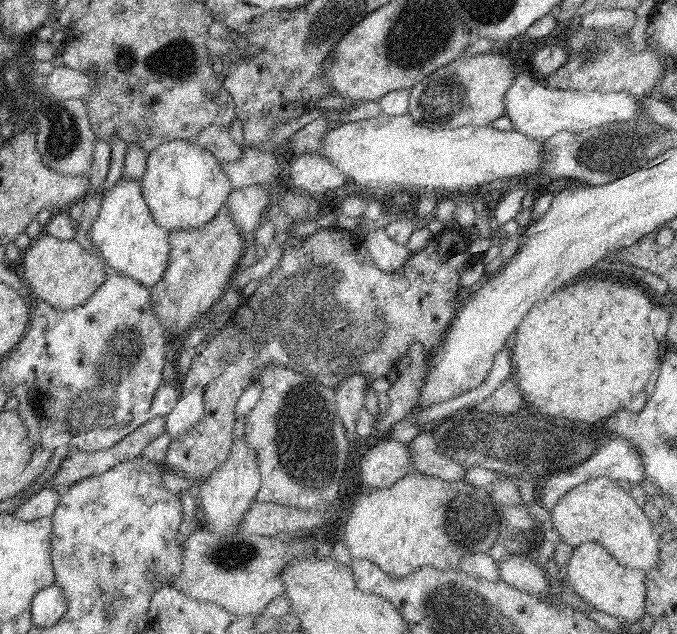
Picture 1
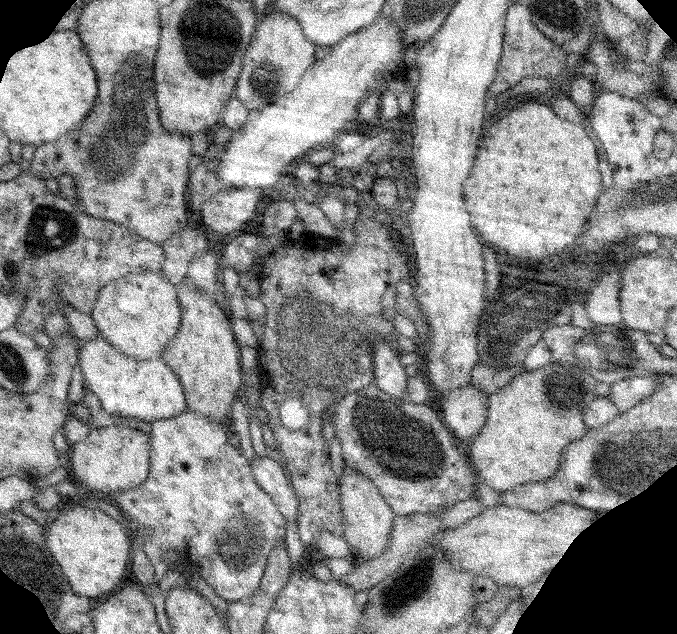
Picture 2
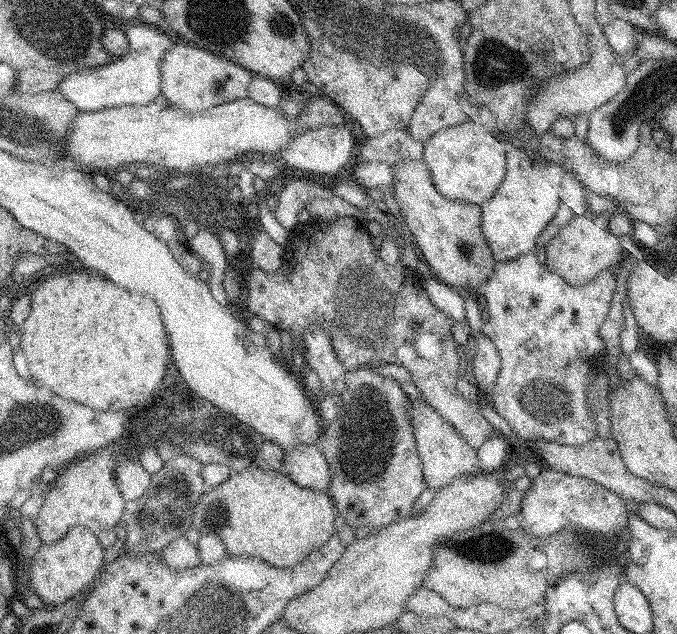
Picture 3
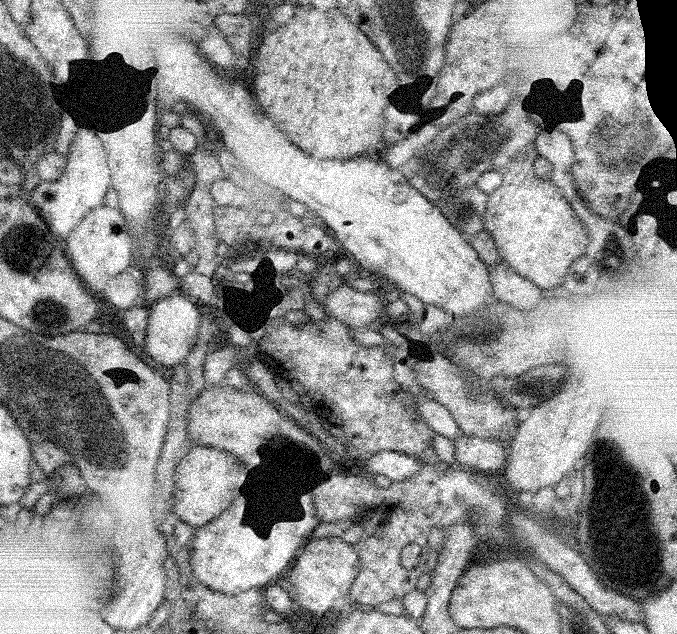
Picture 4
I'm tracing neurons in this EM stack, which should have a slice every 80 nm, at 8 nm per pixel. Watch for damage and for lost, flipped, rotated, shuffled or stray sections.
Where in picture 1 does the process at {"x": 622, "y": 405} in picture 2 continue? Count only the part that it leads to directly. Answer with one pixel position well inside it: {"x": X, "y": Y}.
{"x": 522, "y": 573}

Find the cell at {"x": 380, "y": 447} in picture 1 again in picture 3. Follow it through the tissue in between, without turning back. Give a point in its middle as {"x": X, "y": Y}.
{"x": 306, "y": 465}

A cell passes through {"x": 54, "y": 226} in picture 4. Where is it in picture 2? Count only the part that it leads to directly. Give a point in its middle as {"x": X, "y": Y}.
{"x": 328, "y": 18}

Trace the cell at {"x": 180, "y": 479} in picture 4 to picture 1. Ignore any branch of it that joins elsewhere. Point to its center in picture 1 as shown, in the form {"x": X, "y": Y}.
{"x": 184, "y": 187}

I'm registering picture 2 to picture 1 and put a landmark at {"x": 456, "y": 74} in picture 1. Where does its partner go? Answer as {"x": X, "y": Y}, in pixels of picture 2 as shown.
{"x": 259, "y": 48}

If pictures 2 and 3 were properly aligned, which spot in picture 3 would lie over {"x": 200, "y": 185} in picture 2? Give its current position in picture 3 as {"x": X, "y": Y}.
{"x": 335, "y": 115}

